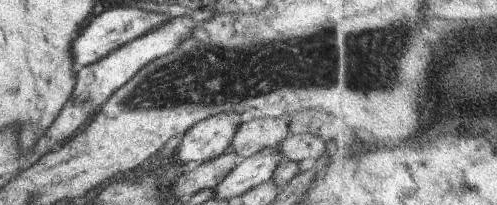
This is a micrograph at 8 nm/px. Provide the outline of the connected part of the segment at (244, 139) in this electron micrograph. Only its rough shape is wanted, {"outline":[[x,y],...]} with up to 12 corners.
{"outline":[[245,118],[229,149],[247,158],[275,147],[288,118]]}

